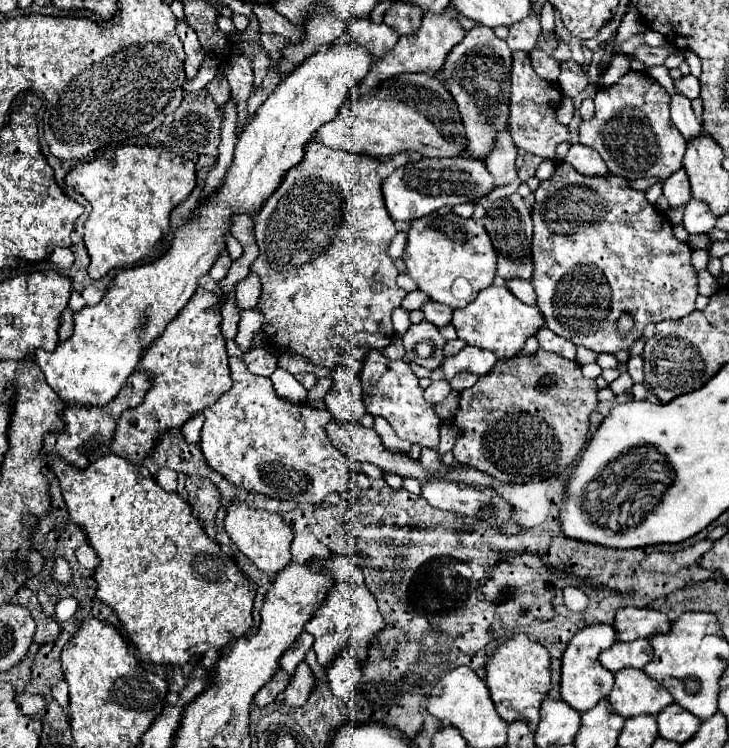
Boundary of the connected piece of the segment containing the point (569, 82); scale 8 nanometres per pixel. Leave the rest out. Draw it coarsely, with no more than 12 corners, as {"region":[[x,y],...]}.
{"region":[[574,61],[560,63],[558,83],[568,97],[588,85]]}

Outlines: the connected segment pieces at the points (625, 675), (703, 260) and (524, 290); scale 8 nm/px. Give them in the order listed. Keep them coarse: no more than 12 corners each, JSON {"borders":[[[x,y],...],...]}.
{"borders":[[[640,669],[608,695],[622,717],[658,715],[672,695]],[[694,249],[692,265],[702,271],[710,261],[708,249]],[[510,279],[506,287],[526,305],[536,307],[530,281]]]}

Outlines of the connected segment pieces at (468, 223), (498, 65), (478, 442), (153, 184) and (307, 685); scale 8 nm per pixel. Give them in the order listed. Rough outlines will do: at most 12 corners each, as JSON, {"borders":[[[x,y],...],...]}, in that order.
{"borders":[[[472,217],[412,221],[406,273],[460,309],[496,277],[496,251]],[[474,27],[444,61],[462,155],[484,161],[508,131],[512,53]],[[538,349],[460,393],[454,457],[506,483],[564,473],[598,387]],[[124,145],[66,175],[92,205],[88,275],[142,261],[192,161]],[[306,663],[296,667],[282,695],[288,707],[302,707],[314,689]]]}

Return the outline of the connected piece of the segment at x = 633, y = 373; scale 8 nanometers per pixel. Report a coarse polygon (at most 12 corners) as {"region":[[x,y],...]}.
{"region":[[630,357],[628,373],[634,383],[644,381],[642,357]]}

